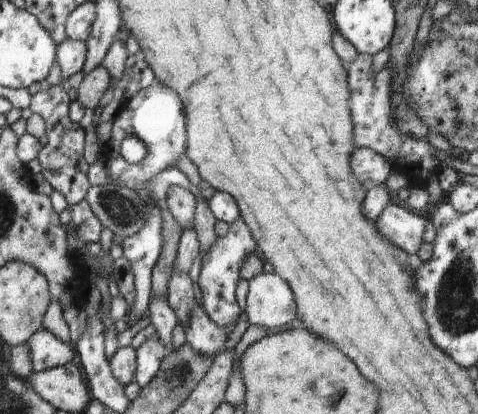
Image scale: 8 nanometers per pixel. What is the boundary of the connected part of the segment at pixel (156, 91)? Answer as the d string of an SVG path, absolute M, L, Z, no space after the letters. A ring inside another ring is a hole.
M155 81L149 88L142 89L125 101L112 120L112 139L110 139L110 151L112 157L107 160L108 177L111 183L120 187L128 187L139 195L138 189L144 187L150 179L154 179L160 171L174 168L176 161L186 151L186 121L184 121L184 105L180 97ZM126 137L138 137L146 146L145 157L135 164L127 163L120 154L120 144Z

